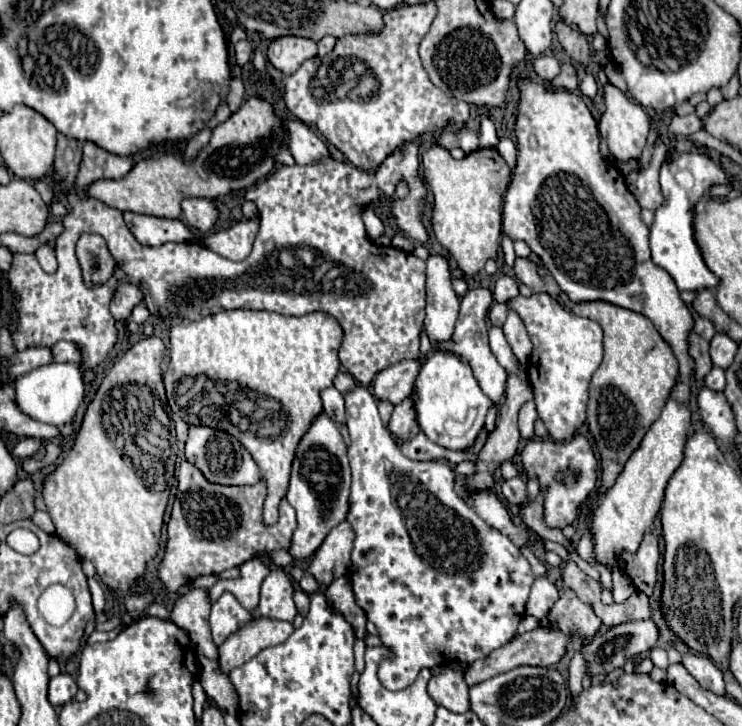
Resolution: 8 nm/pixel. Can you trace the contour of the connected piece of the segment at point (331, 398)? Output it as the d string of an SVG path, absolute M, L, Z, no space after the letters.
M325 388L321 392L323 400L323 412L335 422L335 424L345 424L345 398L337 388Z

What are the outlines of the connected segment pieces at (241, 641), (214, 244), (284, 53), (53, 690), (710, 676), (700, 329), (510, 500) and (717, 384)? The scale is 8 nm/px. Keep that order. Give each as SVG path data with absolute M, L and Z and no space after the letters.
M259 618L251 620L243 630L227 638L219 646L219 670L223 674L231 674L231 670L243 666L243 662L257 656L261 650L269 646L277 646L279 642L285 642L289 634L293 632L293 626L283 620L271 620L271 618Z
M241 220L227 230L219 230L203 238L203 244L215 254L227 260L245 260L251 252L255 234L259 230L259 220Z
M281 36L269 44L267 58L283 74L293 74L307 58L317 56L317 44L309 38L299 36Z
M67 672L57 674L57 676L51 678L51 682L49 682L49 702L51 702L53 706L63 706L63 704L67 704L69 700L73 700L75 692L77 692L77 684L75 684L75 680L71 678L71 674L67 674Z
M689 652L683 656L683 662L681 662L689 674L709 692L713 694L725 694L725 684L723 684L723 674L721 670L703 654L695 654L695 652Z
M695 314L695 328L693 328L693 332L697 332L703 340L711 340L713 334L715 334L715 326L713 326L711 320Z
M515 476L515 478L511 478L511 480L503 480L503 484L501 484L501 494L503 494L503 498L505 498L507 504L511 504L511 506L521 504L521 502L525 500L525 494L527 494L527 490L525 490L525 480L519 478L519 476Z
M713 368L707 376L705 376L705 386L715 390L715 392L721 392L725 388L725 372L721 368Z

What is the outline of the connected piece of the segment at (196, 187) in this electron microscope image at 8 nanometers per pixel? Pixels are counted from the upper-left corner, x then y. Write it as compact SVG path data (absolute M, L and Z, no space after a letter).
M253 96L253 98L245 100L241 104L241 108L229 116L229 120L225 120L223 124L219 124L213 130L211 142L207 144L207 148L201 150L201 154L197 156L197 160L193 164L185 164L181 160L181 154L177 150L173 150L173 152L163 154L157 160L153 160L153 158L151 160L141 160L121 180L97 180L97 182L93 182L87 188L87 196L99 198L107 206L115 206L121 212L131 210L131 212L137 212L137 214L151 214L151 216L159 216L159 218L177 220L177 218L181 218L183 200L189 200L189 198L213 200L213 198L225 196L229 192L239 192L243 188L251 188L253 184L263 180L275 168L275 164L277 164L275 156L281 148L287 146L287 140L289 140L289 134L287 134L285 120L277 116L273 104L267 102L263 96Z

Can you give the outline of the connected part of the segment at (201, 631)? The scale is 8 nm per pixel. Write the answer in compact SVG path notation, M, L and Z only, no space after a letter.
M193 589L173 600L173 622L191 630L191 638L195 638L197 650L207 658L217 658L217 646L211 642L209 632L209 615L211 602L206 589Z

